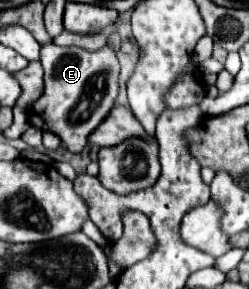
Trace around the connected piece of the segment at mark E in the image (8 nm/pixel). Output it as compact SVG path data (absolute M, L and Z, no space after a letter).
M105 44L97 52L83 50L79 46L55 46L41 48L41 64L45 70L45 92L27 110L31 126L57 134L69 148L69 152L83 152L87 138L99 128L99 124L111 114L111 108L119 98L119 60L117 50Z

